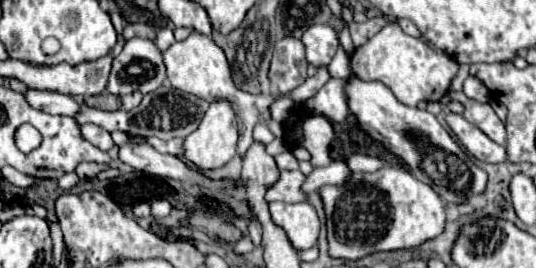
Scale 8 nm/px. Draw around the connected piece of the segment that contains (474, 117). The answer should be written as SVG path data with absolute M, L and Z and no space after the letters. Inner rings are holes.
M448 91L450 99L460 101L464 105L464 119L470 121L472 125L476 125L478 129L482 129L492 141L496 141L498 145L506 145L506 131L504 131L504 123L498 119L498 115L494 113L494 109L488 103L478 103L470 97L466 97L462 91Z

